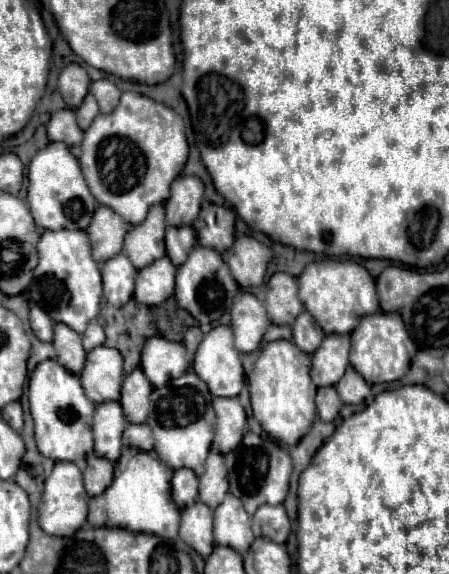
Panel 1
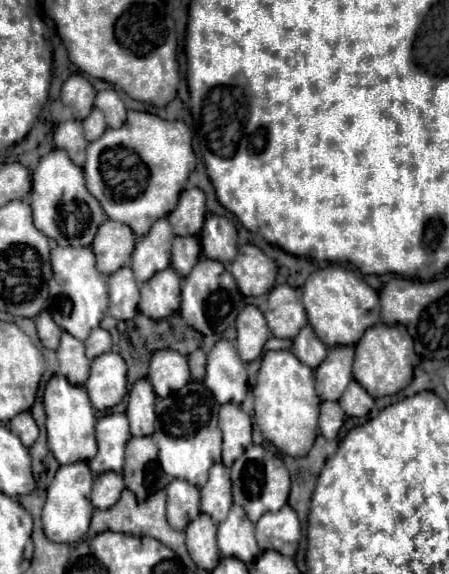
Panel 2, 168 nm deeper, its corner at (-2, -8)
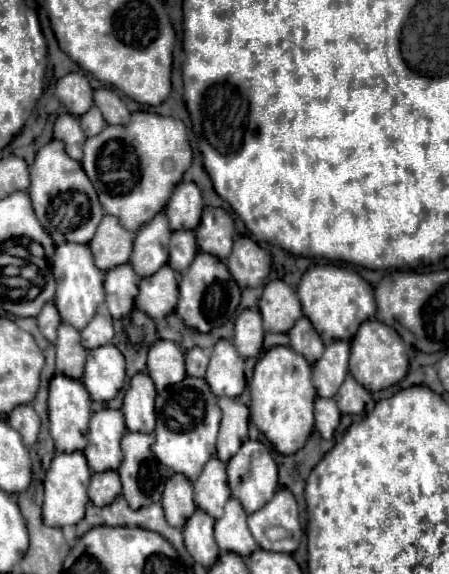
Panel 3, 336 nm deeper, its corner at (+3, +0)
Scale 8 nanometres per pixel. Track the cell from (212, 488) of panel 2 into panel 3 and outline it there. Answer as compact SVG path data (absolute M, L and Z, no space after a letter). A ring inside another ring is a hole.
M218 458L206 462L202 476L194 482L194 502L198 508L218 518L224 512L224 504L230 498L230 488L226 480L226 464Z

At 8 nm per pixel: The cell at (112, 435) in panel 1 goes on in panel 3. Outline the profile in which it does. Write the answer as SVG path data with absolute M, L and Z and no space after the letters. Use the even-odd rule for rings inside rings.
M104 408L92 414L88 430L88 446L84 450L90 470L106 472L118 468L118 464L122 462L120 440L124 432L126 424L120 410Z

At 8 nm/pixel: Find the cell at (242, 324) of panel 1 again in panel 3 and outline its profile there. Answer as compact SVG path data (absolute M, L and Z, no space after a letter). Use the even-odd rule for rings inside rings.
M246 308L236 318L236 330L234 330L234 346L242 358L258 356L262 348L262 316L256 308Z

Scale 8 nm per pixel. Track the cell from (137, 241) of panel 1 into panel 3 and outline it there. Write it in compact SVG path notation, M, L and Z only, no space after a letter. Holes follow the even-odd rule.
M162 212L136 232L130 264L138 276L152 276L158 268L162 268L162 264L166 264L168 240L170 226L166 224L166 216Z

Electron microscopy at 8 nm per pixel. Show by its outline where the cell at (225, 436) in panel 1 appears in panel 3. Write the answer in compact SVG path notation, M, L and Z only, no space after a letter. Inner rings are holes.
M218 398L218 408L222 410L222 422L218 432L218 458L226 462L248 438L248 408L232 398Z

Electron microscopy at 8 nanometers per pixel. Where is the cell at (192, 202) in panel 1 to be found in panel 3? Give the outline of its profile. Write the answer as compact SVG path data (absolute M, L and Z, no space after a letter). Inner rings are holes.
M180 182L168 200L164 214L172 230L194 230L202 214L202 194L194 182Z

